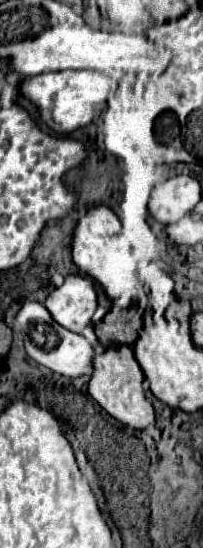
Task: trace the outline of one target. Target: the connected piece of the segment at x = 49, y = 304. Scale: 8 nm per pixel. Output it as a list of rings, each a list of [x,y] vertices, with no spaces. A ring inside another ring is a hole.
[[[70,274],[60,288],[48,294],[44,306],[60,326],[70,332],[80,332],[92,322],[98,306],[94,282],[88,276]]]

